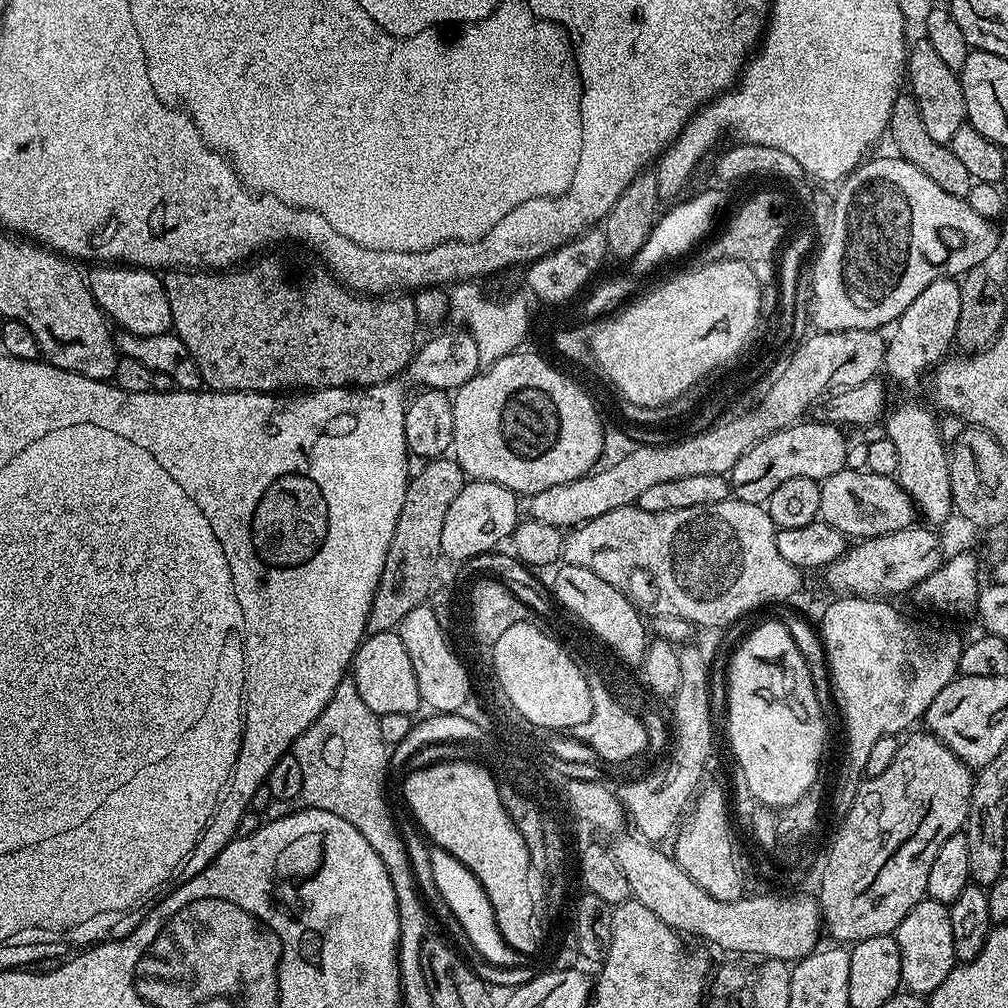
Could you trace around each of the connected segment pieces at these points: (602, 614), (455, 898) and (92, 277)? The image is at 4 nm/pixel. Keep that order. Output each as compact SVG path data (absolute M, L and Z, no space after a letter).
M561 563L559 567L555 569L556 577L552 580L552 588L556 591L556 600L564 608L569 608L598 639L601 640L603 647L607 649L609 653L617 661L625 660L626 663L632 664L632 666L639 665L640 661L644 659L644 651L648 648L650 643L649 637L644 637L644 628L646 632L646 624L642 619L641 613L637 611L636 607L619 592L614 586L608 582L603 581L602 578L594 572L594 570L586 569L584 566L570 565Z
M433 847L430 851L432 872L434 872L434 882L438 890L458 918L461 927L464 928L471 944L482 954L483 958L494 965L500 967L514 968L525 965L526 957L524 954L514 951L509 944L502 938L498 930L497 922L494 920L494 910L490 906L486 892L481 883L474 878L474 874L468 868L462 866L452 854L444 848Z
M112 262L96 267L100 268L87 273L88 287L92 290L96 305L117 329L135 336L162 334L171 329L170 302L166 298L163 279L155 271L135 266L117 266Z

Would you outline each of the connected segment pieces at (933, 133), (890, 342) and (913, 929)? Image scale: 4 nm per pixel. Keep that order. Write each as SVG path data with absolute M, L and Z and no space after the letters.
M917 39L916 45L906 52L906 72L908 68L908 84L910 95L916 100L918 114L922 114L922 126L926 126L926 134L934 138L934 142L951 145L958 126L966 122L964 114L964 95L957 72L950 70L941 56L934 51L934 46L926 39Z
M945 278L930 282L904 313L894 322L884 350L883 371L888 371L889 381L897 380L900 384L912 384L920 375L936 367L949 353L955 338L955 327L958 326L958 314L961 309L959 283L955 279Z
M922 898L902 918L895 930L898 950L902 954L901 985L909 992L931 994L946 982L946 978L956 967L956 951L954 950L954 930L950 926L949 905Z

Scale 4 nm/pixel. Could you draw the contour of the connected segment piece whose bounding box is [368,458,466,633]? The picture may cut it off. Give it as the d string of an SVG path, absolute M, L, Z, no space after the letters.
M432 458L420 473L413 475L408 481L406 498L402 502L402 514L398 514L398 526L394 526L394 538L390 542L390 550L386 554L386 566L382 570L382 578L378 582L378 590L374 594L374 602L368 615L368 632L391 632L399 629L402 618L414 610L414 606L425 603L434 588L432 579L436 576L436 563L442 560L442 526L446 523L446 510L450 510L450 502L458 496L458 490L466 482L464 471L454 458Z

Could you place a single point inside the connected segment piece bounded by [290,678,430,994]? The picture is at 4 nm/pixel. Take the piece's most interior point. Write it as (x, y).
(343, 759)

